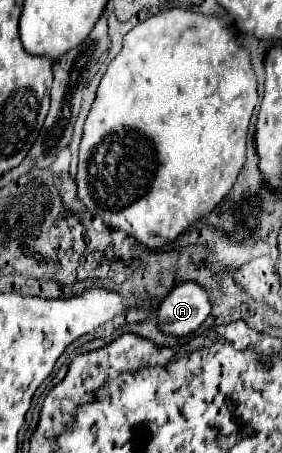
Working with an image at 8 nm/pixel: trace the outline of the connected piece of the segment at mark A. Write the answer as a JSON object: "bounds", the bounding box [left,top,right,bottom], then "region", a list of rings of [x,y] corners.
{"bounds":[158,282,208,336],"region":[[[196,282],[174,286],[158,306],[158,328],[166,336],[186,336],[194,332],[208,316],[208,294]]]}

